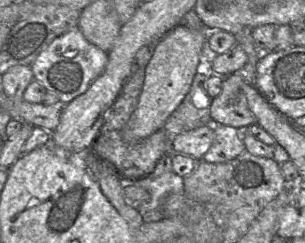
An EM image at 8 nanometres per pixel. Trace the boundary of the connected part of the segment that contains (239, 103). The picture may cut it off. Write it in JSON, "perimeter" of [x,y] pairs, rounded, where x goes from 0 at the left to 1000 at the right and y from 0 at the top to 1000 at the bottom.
{"perimeter":[[[770,296],[734,317],[728,374],[695,407],[689,436],[698,506],[751,514],[787,539],[843,510],[839,481],[816,449],[807,395],[793,374],[793,346],[803,333],[797,296]]]}

